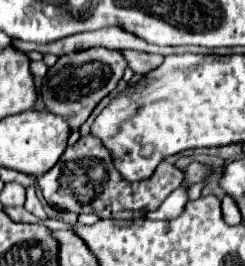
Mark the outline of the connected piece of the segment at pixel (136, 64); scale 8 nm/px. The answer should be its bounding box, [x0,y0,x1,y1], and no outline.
[121,51,163,75]

